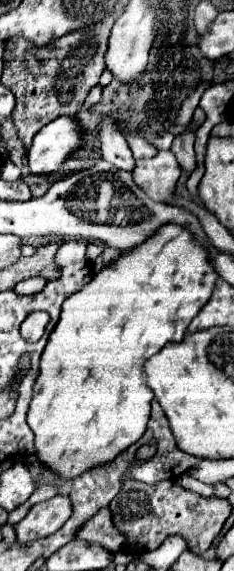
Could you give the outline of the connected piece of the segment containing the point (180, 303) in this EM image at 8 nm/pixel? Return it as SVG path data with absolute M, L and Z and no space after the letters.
M168 222L138 246L122 252L64 302L60 320L42 352L40 376L28 410L40 462L64 478L76 478L102 462L114 460L144 434L154 398L154 392L146 386L144 362L168 342L182 340L192 318L212 296L218 278L210 252L198 242L196 234L186 226Z

